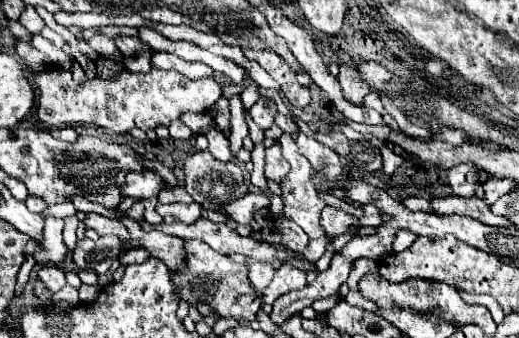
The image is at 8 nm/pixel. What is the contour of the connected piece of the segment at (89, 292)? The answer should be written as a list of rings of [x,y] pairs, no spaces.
[[[82,283],[80,289],[78,289],[80,301],[82,301],[82,303],[92,303],[92,301],[96,301],[98,291],[100,291],[100,287],[96,287],[96,285],[84,285],[84,283]]]

